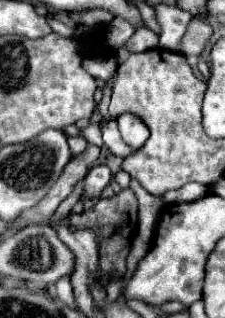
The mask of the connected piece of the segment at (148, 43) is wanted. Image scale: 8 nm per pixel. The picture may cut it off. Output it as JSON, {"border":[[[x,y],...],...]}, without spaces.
{"border":[[[138,28],[132,38],[124,44],[124,48],[128,48],[128,52],[146,52],[158,48],[158,34],[148,28]]]}

